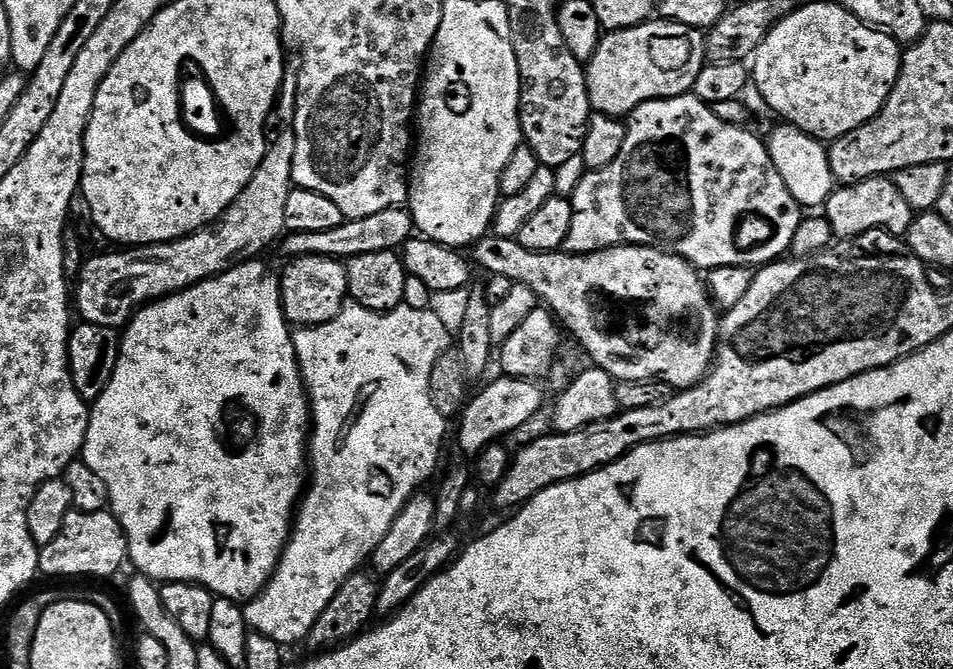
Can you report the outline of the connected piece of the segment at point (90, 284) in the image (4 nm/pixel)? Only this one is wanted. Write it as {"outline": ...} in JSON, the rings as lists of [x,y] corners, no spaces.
{"outline":[[[292,84],[288,88],[280,88],[280,92],[288,92],[288,96],[279,96],[274,109],[275,119],[284,123],[284,129],[269,143],[268,152],[262,158],[256,173],[250,178],[248,185],[242,190],[237,200],[224,211],[220,217],[200,228],[190,236],[182,236],[178,240],[166,240],[162,244],[145,244],[132,246],[127,250],[112,250],[105,256],[90,255],[81,267],[79,279],[74,284],[74,308],[80,311],[79,319],[86,324],[97,324],[117,330],[123,329],[134,313],[143,308],[145,304],[170,296],[173,292],[183,292],[194,284],[209,280],[212,276],[220,276],[224,272],[245,260],[251,260],[261,255],[267,244],[272,244],[281,239],[285,231],[284,219],[286,218],[286,198],[294,187],[292,183],[292,163],[294,162],[294,142],[296,135],[290,125],[294,122],[292,114]]]}

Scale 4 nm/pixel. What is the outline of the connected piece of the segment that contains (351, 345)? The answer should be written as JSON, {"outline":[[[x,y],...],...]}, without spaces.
{"outline":[[[355,302],[345,303],[343,310],[330,322],[319,324],[313,328],[300,328],[293,335],[292,341],[296,347],[296,357],[300,363],[300,373],[304,379],[304,386],[308,389],[308,402],[310,405],[310,439],[306,453],[307,463],[310,465],[310,483],[306,488],[306,495],[299,505],[294,516],[294,527],[288,538],[288,545],[284,547],[284,553],[280,556],[280,565],[276,567],[276,573],[268,579],[268,584],[261,590],[259,596],[247,601],[243,605],[244,617],[249,629],[253,633],[270,638],[282,646],[307,641],[308,632],[314,626],[319,615],[330,605],[331,599],[338,594],[338,590],[353,573],[361,566],[360,563],[367,561],[372,552],[386,538],[386,530],[394,522],[394,518],[404,509],[404,503],[432,476],[436,463],[440,460],[440,447],[444,444],[444,424],[446,418],[434,406],[430,394],[430,370],[434,370],[434,362],[442,353],[449,351],[454,336],[442,326],[441,319],[429,310],[411,309],[406,303],[389,312],[375,312],[364,308]]]}

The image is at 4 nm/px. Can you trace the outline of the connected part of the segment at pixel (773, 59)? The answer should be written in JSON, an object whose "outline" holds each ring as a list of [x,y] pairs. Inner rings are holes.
{"outline":[[[834,2],[797,7],[778,26],[766,34],[750,61],[750,80],[760,96],[781,116],[781,121],[796,127],[816,140],[831,142],[858,130],[882,110],[900,77],[901,45],[883,30],[863,24],[854,14]]]}

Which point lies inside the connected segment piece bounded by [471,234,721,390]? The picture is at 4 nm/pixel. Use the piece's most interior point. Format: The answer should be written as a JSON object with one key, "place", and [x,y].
{"place":[644,315]}

